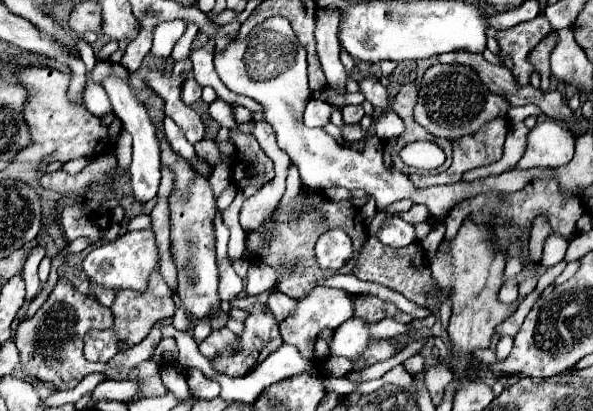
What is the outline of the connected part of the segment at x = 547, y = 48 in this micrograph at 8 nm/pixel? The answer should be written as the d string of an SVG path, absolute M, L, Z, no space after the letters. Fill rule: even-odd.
M551 32L547 38L543 38L535 50L531 52L531 62L535 64L535 68L541 72L541 90L546 92L550 87L550 54L555 46L555 32Z

